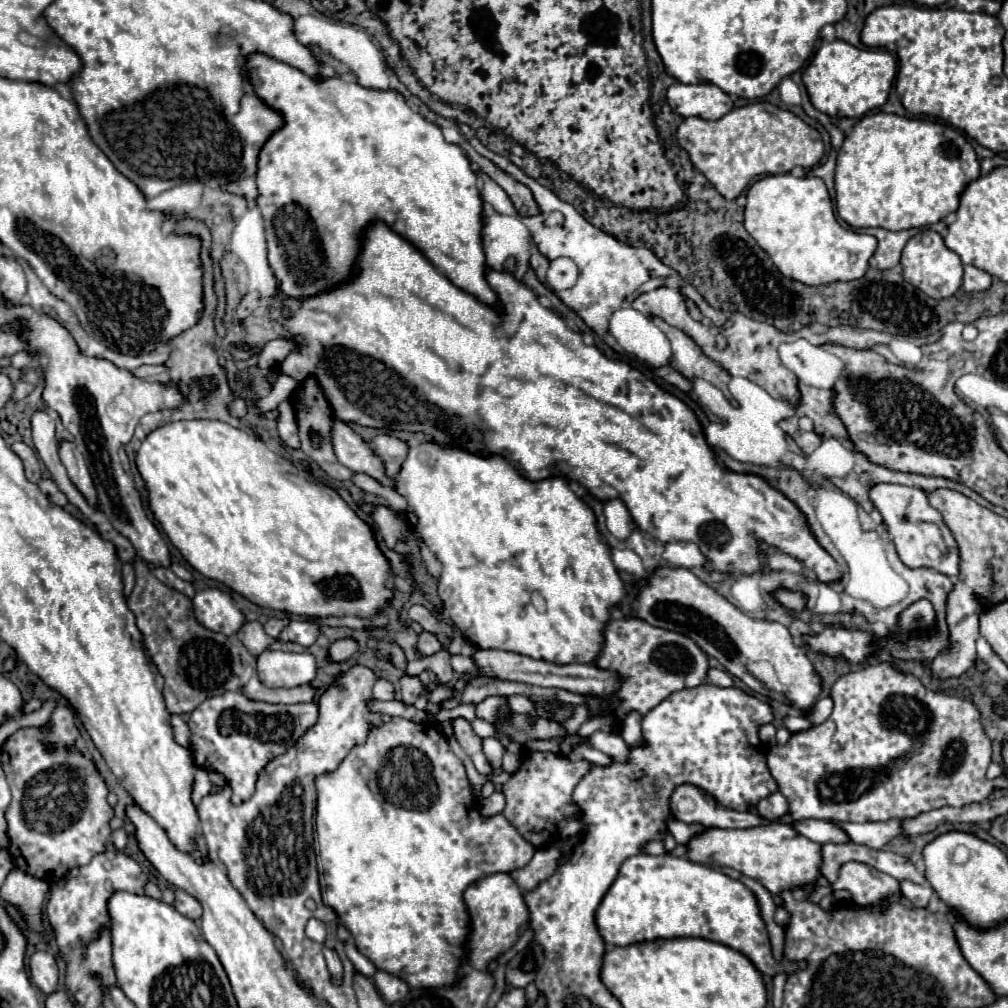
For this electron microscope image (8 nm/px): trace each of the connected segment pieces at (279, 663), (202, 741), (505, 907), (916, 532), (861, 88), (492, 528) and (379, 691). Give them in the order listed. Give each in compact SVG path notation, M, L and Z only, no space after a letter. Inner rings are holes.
M264 650L258 656L258 678L268 688L294 688L310 684L316 676L316 660L310 652L294 654Z
M224 692L204 700L188 720L192 730L192 754L200 768L218 770L226 776L236 800L248 800L254 792L258 772L276 756L284 754L318 716L316 702L268 704L248 700L240 692Z
M492 874L474 882L464 892L464 900L472 918L472 932L468 938L468 946L470 946L468 962L474 968L484 970L492 958L510 950L514 942L520 938L520 934L526 932L530 924L530 912L522 888L514 882L510 874Z
M874 484L870 488L870 500L882 516L882 524L896 544L900 560L910 568L934 568L948 576L958 576L960 552L958 544L952 538L948 526L942 520L942 514L932 508L926 500L926 492L920 488L910 488L902 484Z
M844 40L822 42L802 74L802 82L816 110L836 118L860 118L880 108L896 78L896 58L886 50L862 50Z
M424 442L418 448L408 452L406 464L402 464L402 470L396 478L396 490L400 496L406 498L408 510L416 514L418 518L416 530L422 534L428 548L442 562L438 596L444 604L444 614L474 646L516 652L516 654L524 654L534 660L546 660L552 664L572 664L572 662L590 664L592 660L596 660L596 652L600 652L600 640L604 640L604 624L610 618L612 608L624 600L626 590L624 590L624 582L620 574L616 572L612 564L610 546L600 540L594 512L568 488L568 482L564 478L548 478L548 480L540 480L532 484L530 480L522 478L502 456L480 458L462 448L440 448L436 442ZM536 598L540 598L544 606L536 606L534 604Z
M378 678L376 684L374 684L374 698L376 700L392 700L394 698L392 682L388 682L384 678Z

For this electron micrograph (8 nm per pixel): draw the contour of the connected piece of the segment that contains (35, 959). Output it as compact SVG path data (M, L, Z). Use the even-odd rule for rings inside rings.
M36 950L36 952L30 956L28 968L30 968L30 978L32 978L32 982L34 982L44 994L50 994L50 992L56 990L58 966L56 966L56 960L54 960L54 954Z

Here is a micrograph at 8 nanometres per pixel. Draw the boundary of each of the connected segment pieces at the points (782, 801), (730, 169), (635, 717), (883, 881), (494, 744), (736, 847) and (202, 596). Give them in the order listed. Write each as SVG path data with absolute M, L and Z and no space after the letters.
M776 792L758 804L758 814L766 820L778 820L788 814L788 800L780 792Z
M754 102L734 108L720 120L686 118L676 132L680 146L690 154L692 164L704 172L714 188L726 198L738 198L752 178L760 174L784 174L794 166L812 168L824 156L824 144L816 128L788 110L770 102Z
M628 712L628 716L622 720L622 730L620 736L624 738L624 742L630 746L642 744L642 732L640 732L640 712Z
M846 862L832 886L834 890L850 890L858 906L872 906L886 896L900 896L900 882L896 878L860 862Z
M484 738L482 744L484 744L484 754L492 766L492 774L500 774L502 772L502 756L504 756L506 748L496 738Z
M770 822L746 830L722 830L712 828L700 836L694 836L688 844L688 858L708 866L728 866L758 882L762 882L768 892L784 892L792 888L804 888L816 884L822 876L822 846L810 842L794 830L792 824Z
M206 588L192 600L196 620L208 630L232 636L244 624L244 614L234 606L230 594L218 588Z

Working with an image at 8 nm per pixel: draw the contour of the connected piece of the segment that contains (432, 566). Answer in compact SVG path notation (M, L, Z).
M422 544L420 548L422 548L420 552L422 552L422 558L424 558L424 564L428 564L428 566L426 566L428 574L430 574L432 578L438 578L438 576L440 576L440 564L438 564L438 560L436 560L428 550L426 550L424 544Z

